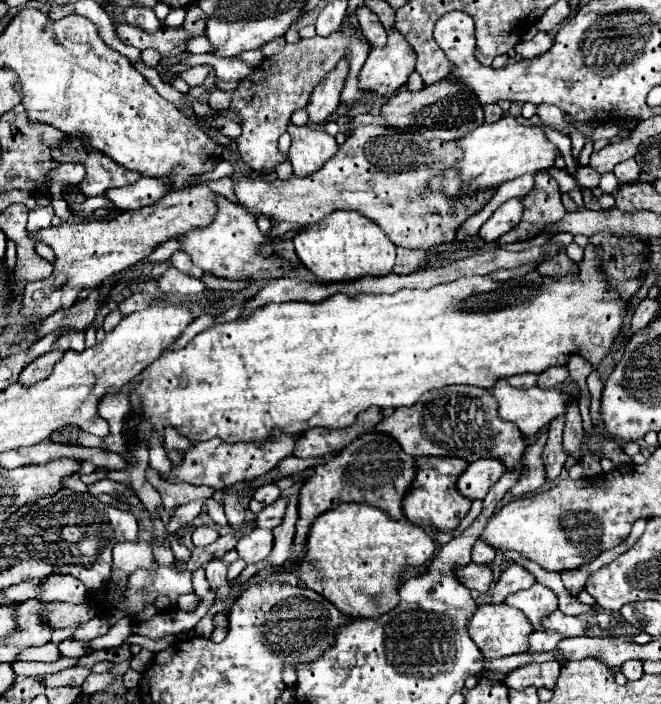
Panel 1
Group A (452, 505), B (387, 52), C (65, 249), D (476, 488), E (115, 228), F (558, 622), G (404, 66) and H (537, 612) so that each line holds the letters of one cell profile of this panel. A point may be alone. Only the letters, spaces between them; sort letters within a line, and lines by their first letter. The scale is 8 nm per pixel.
A
B G
C E
D
F
H

